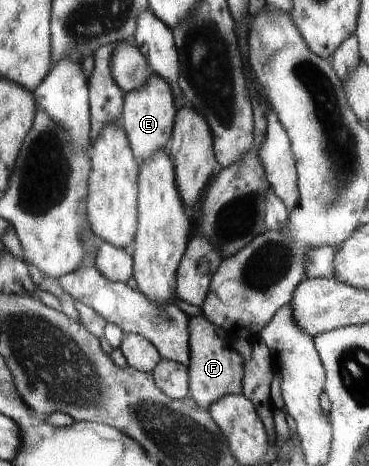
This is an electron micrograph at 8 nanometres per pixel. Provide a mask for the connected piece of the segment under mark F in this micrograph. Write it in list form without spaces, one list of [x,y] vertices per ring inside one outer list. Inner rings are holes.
[[[204,314],[190,317],[191,362],[189,372],[189,394],[202,408],[210,409],[214,402],[228,395],[240,394],[243,391],[242,356],[226,348],[216,334],[216,325]]]

